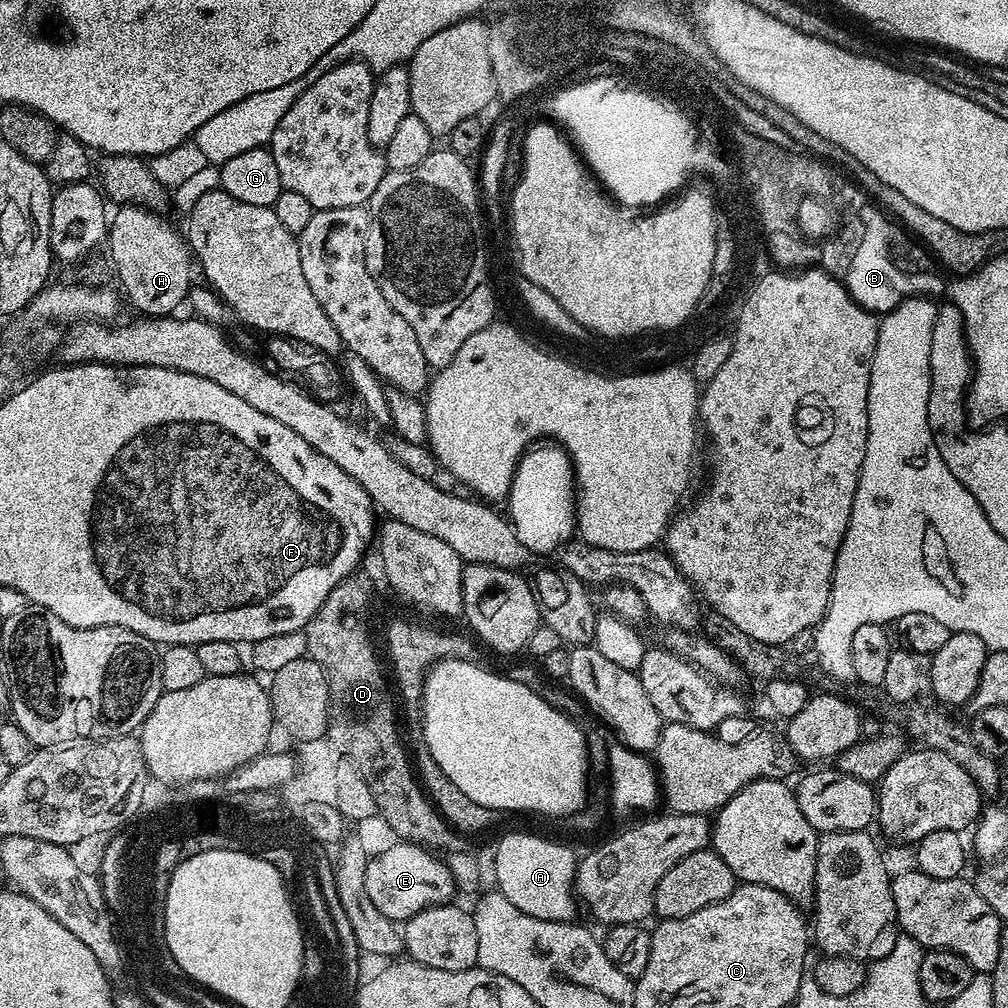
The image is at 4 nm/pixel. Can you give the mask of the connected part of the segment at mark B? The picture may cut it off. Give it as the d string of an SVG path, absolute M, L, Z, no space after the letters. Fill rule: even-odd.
M875 205L864 212L867 237L861 244L850 272L851 296L854 300L868 312L883 314L891 312L901 301L913 296L941 295L945 291L946 282L936 270L938 266L931 253L915 243L908 245L903 253L904 244L892 226L893 221L884 219L880 214Z

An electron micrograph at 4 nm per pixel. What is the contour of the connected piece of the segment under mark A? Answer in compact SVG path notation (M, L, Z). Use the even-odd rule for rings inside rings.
M512 832L496 844L495 887L522 914L554 922L575 921L578 900L574 895L576 883L577 853L572 853L564 844L547 840L544 836L531 836L528 832Z

